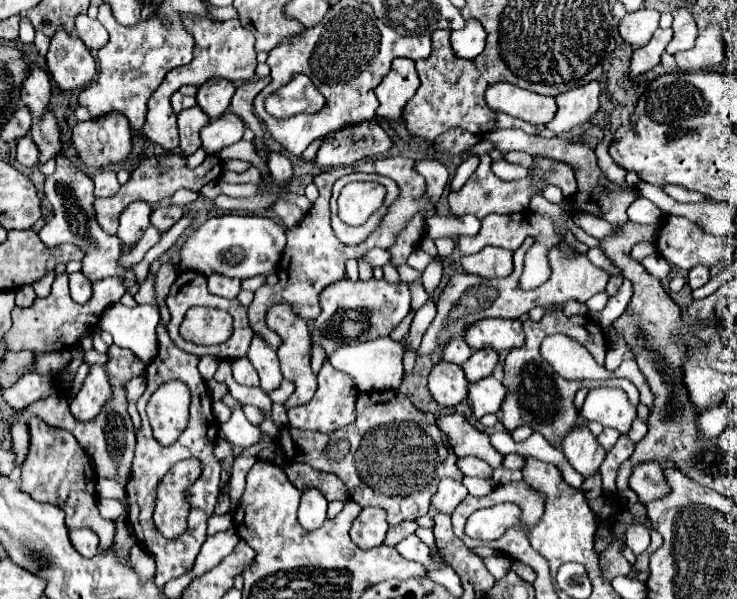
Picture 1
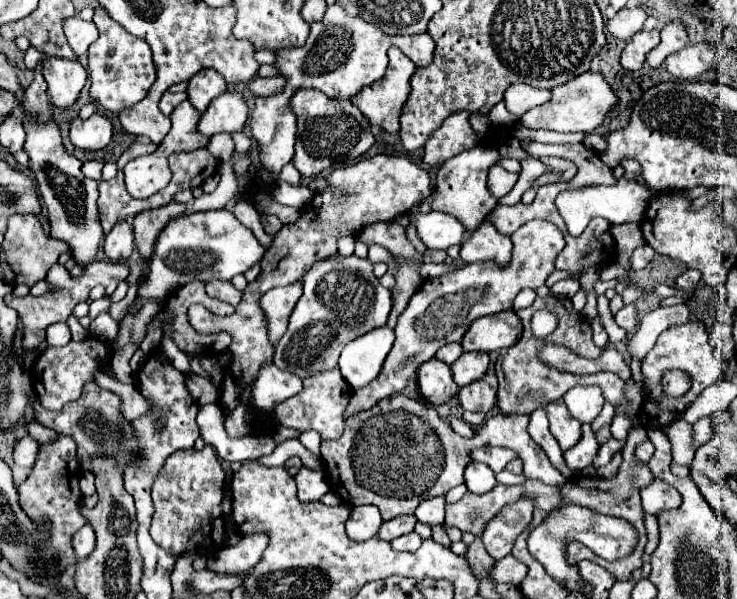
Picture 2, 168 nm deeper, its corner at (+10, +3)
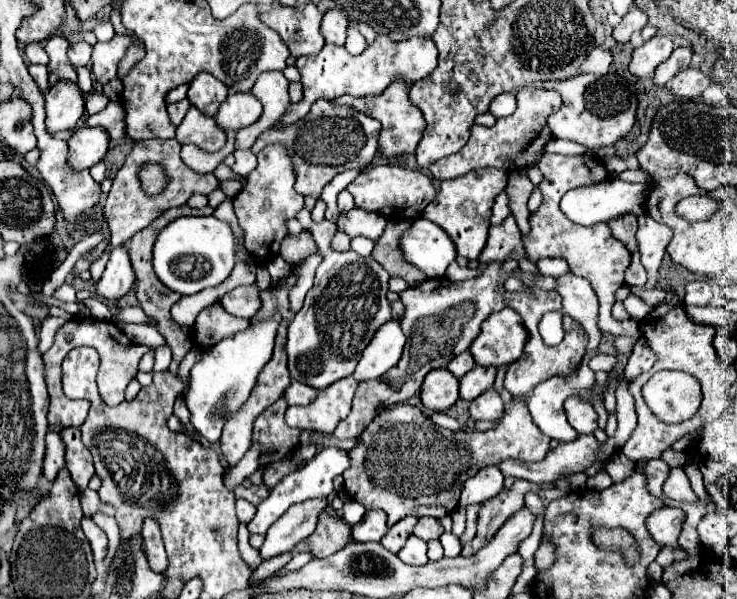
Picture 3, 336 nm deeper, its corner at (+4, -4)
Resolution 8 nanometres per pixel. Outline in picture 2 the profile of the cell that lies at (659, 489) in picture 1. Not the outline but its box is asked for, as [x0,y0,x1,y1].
[640,479,682,515]

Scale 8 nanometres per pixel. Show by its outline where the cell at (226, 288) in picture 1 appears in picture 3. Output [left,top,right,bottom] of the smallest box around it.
[220,284,260,320]

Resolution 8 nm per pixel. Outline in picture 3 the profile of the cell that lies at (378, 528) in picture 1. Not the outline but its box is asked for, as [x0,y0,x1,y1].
[352,510,386,542]

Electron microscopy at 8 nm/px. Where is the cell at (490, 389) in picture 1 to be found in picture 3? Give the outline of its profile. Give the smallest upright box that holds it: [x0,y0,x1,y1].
[470,390,504,422]

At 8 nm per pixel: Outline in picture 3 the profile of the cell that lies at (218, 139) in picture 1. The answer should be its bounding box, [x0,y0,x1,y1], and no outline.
[216,92,262,130]

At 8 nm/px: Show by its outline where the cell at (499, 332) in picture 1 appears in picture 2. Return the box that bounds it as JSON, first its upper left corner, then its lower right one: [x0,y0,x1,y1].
[462,311,522,351]

